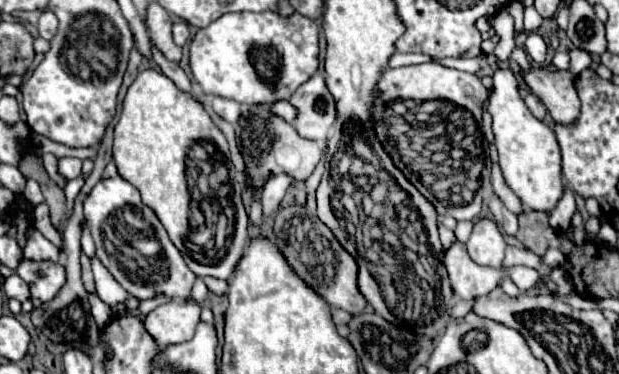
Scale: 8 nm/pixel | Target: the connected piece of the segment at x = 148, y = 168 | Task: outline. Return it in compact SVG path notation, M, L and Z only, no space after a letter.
M151 68L143 70L125 94L121 118L115 126L113 160L119 176L141 192L143 204L155 212L183 256L187 256L185 238L190 230L187 152L199 140L211 140L222 152L228 148L224 134L191 94L181 92L165 74Z

